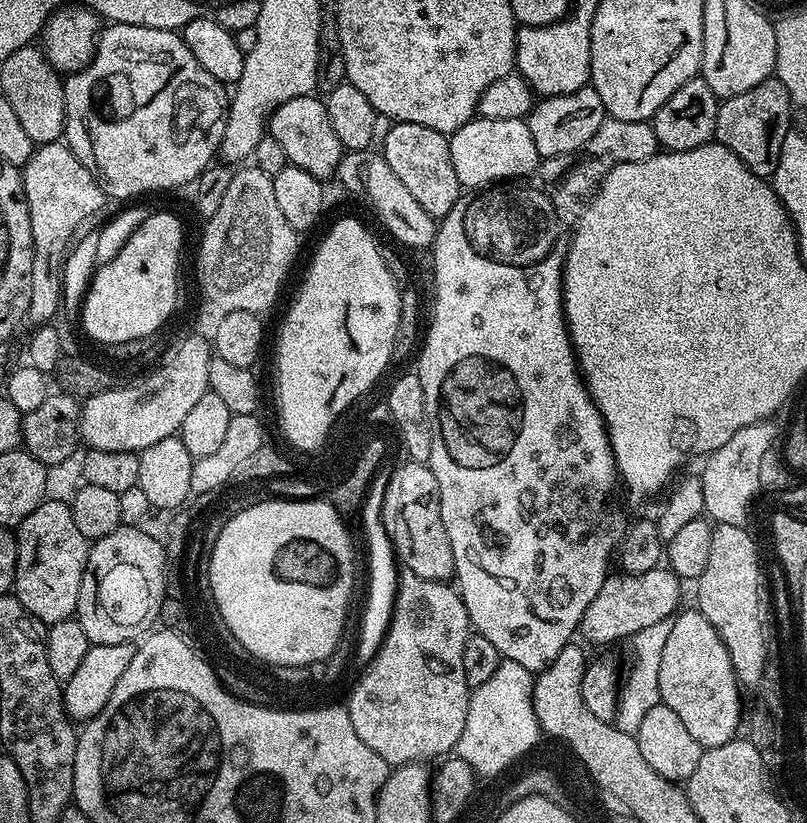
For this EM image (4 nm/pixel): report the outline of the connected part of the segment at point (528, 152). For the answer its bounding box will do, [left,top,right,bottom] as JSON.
[448,118,538,190]

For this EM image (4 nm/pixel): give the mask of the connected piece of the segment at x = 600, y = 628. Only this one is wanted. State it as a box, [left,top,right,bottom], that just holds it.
[579,567,682,644]

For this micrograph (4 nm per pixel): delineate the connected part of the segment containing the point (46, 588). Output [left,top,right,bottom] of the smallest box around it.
[14,499,90,626]

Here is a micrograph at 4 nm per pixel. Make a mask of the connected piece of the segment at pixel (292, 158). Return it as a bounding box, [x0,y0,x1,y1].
[267,95,346,182]

